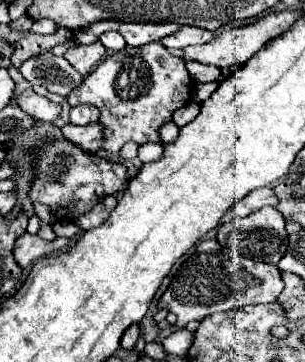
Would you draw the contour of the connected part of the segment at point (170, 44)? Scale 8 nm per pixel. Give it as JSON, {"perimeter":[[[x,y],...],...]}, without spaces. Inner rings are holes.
{"perimeter":[[[183,26],[179,32],[171,34],[171,36],[165,36],[161,40],[161,44],[169,50],[181,50],[181,48],[187,48],[191,44],[207,44],[213,40],[213,32],[209,30],[203,30],[203,28],[197,28],[197,26]]]}

